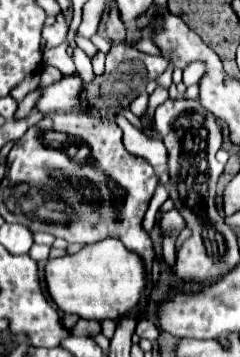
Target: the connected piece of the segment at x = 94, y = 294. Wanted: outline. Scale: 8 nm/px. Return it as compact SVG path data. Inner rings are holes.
M106 238L84 246L72 256L62 256L46 264L48 292L62 312L76 312L86 320L120 318L132 312L148 286L148 270L138 254L132 254L120 240Z

